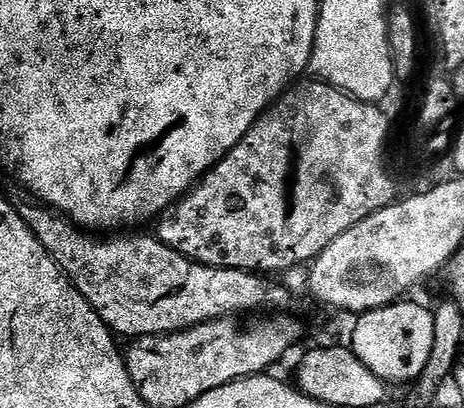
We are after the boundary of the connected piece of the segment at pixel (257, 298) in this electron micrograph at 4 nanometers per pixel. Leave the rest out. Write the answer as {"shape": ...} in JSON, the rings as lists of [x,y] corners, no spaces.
{"shape":[[[38,202],[19,203],[17,210],[20,217],[29,225],[29,229],[41,241],[45,253],[53,257],[57,266],[65,272],[67,279],[89,301],[91,308],[105,321],[116,336],[128,335],[134,341],[140,337],[158,337],[169,335],[173,331],[187,331],[202,323],[214,319],[243,317],[250,311],[267,313],[272,309],[287,309],[291,295],[279,283],[270,283],[270,278],[253,271],[238,271],[228,267],[207,267],[204,263],[193,261],[165,245],[154,234],[131,235],[135,233],[115,233],[110,237],[96,237],[91,233],[81,233],[69,219],[52,211],[50,207]]]}

